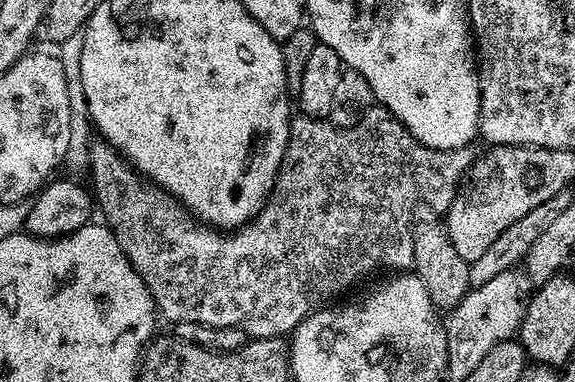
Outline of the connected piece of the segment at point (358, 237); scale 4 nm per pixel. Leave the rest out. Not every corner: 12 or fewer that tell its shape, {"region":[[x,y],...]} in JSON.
{"region":[[291,117],[272,192],[199,222],[104,140],[101,221],[170,324],[289,335],[414,265],[473,145]]}

